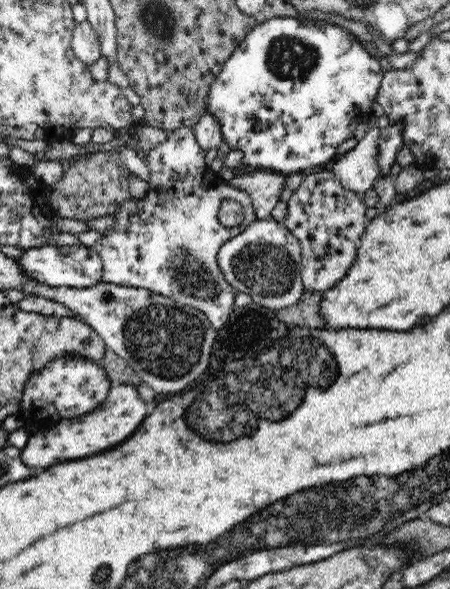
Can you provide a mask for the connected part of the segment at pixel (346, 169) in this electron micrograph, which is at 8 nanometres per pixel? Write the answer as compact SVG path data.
M370 126L353 150L335 160L332 172L344 188L361 194L373 189L381 175L377 165L379 136L380 130Z

